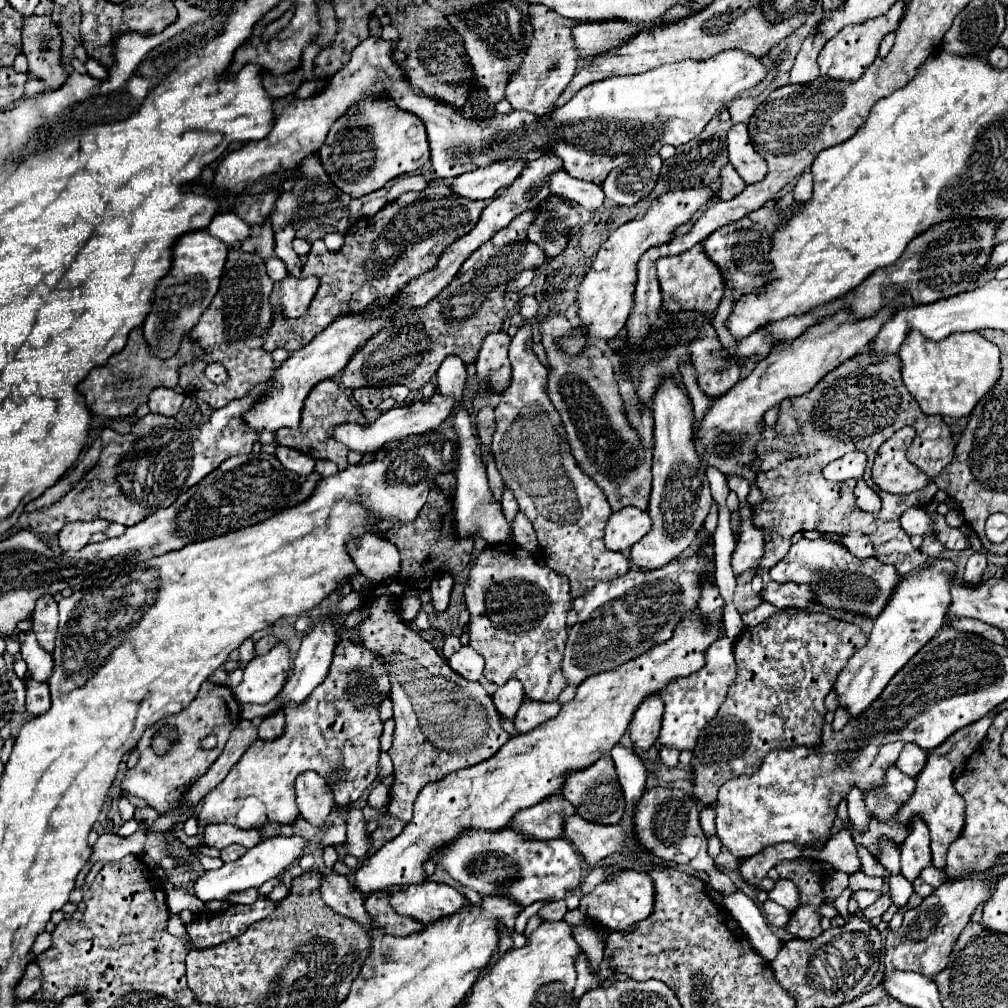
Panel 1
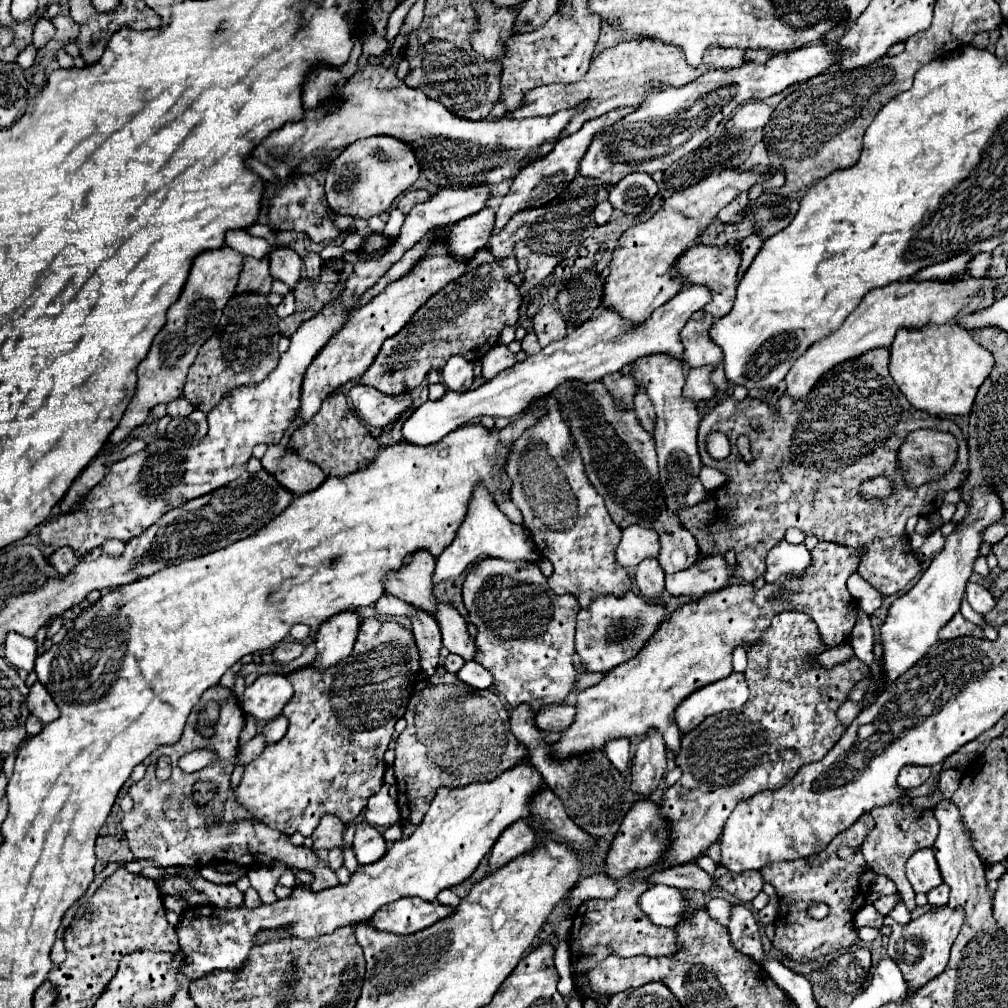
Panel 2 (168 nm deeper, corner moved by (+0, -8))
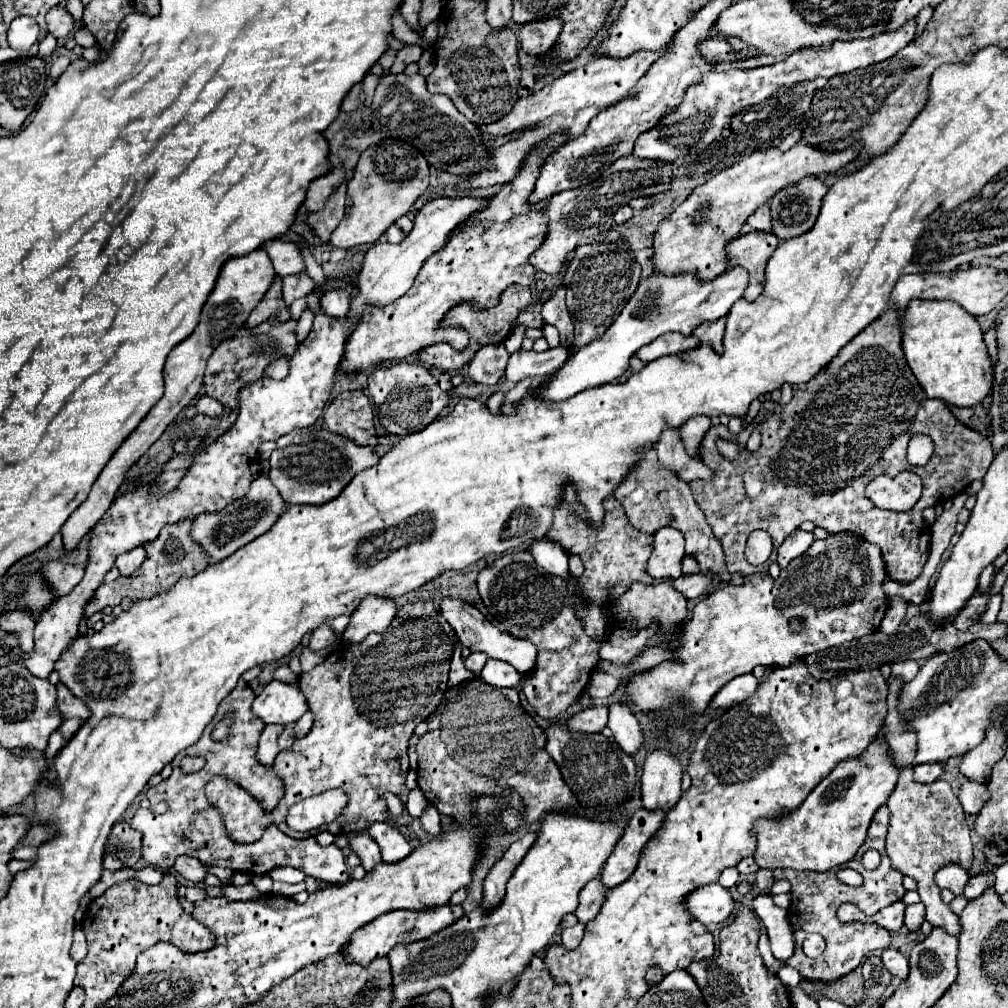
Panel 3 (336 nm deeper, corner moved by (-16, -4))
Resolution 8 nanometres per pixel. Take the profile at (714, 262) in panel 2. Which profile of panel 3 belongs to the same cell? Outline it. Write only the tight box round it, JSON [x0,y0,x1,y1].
[726,232,778,302]

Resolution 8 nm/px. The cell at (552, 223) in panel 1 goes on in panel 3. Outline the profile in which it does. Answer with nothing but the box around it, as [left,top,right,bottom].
[530,158,672,274]

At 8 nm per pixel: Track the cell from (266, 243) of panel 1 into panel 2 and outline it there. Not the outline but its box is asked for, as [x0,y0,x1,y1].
[236,258,272,296]

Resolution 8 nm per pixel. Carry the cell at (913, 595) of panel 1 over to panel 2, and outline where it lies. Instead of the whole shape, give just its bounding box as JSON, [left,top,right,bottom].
[880,488,1004,682]

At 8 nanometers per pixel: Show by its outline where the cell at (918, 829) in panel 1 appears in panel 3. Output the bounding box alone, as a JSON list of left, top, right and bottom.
[934,864,970,896]

